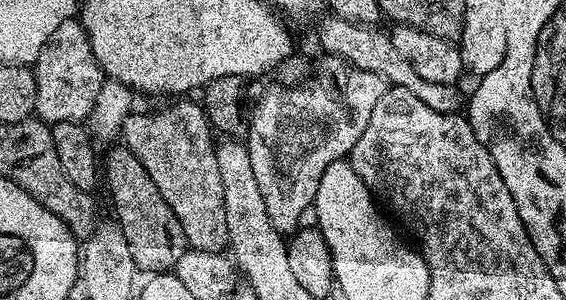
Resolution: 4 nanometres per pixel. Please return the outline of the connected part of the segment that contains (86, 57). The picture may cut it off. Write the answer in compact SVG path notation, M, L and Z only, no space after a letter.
M78 19L61 22L61 26L53 30L49 42L45 42L41 54L35 59L33 71L36 86L34 115L38 119L53 125L70 120L83 122L90 117L105 77Z

